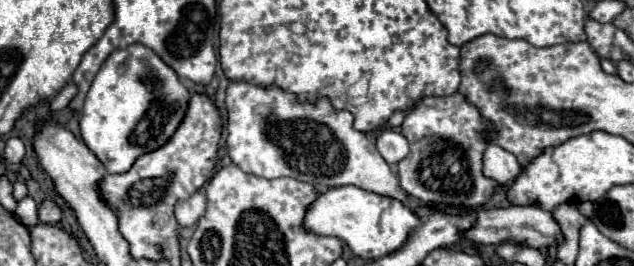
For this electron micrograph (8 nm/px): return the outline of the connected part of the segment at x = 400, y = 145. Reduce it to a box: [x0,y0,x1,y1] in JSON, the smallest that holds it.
[376,128,408,164]

